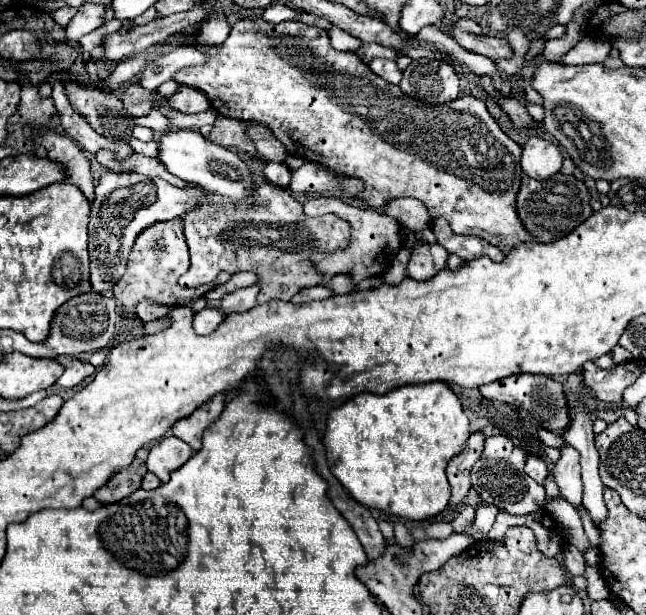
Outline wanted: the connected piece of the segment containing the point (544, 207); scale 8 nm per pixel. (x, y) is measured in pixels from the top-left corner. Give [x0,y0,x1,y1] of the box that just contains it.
[517,173,591,243]

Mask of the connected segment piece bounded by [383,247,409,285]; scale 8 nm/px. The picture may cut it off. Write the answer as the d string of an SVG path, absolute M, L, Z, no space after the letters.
M401 249L395 257L395 263L391 265L391 269L383 275L383 281L389 285L397 285L407 277L407 261L409 261L409 249Z

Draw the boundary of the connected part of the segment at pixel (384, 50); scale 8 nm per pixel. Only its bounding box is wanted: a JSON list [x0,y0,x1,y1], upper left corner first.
[357,43,401,63]

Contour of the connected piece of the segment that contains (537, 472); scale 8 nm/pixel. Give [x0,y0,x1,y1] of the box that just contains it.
[525,457,551,485]

